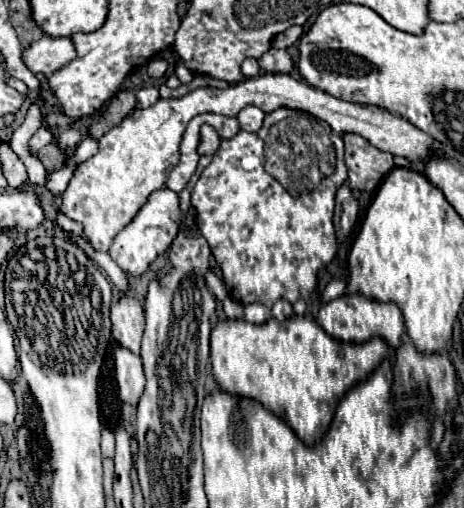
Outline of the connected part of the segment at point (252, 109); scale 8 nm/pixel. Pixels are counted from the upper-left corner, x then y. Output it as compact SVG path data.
M245 106L245 110L241 110L237 114L237 120L239 120L241 128L247 130L247 132L257 132L263 124L263 118L265 118L265 112L257 106Z

